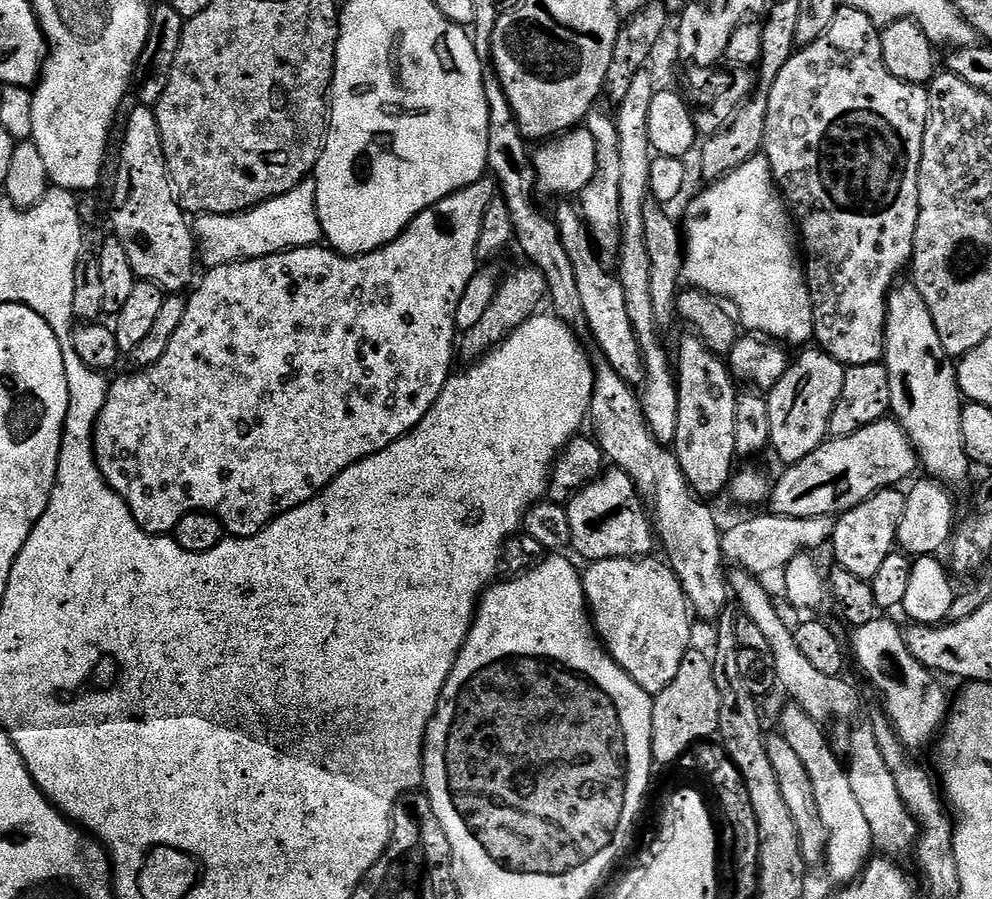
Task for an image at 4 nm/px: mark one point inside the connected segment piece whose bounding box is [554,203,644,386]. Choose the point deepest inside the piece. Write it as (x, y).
(609, 323)

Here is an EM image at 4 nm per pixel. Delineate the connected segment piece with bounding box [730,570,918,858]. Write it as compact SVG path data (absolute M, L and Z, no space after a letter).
M736 570L730 576L730 592L735 603L736 600L740 603L739 611L755 622L766 637L768 652L774 658L777 685L781 689L785 688L788 691L787 699L812 720L841 720L848 727L848 748L852 751L852 757L846 760L846 771L850 778L850 790L854 790L858 807L866 822L870 822L873 849L890 858L898 858L902 852L911 853L918 839L918 829L898 794L898 786L894 786L894 774L890 774L890 766L886 766L882 750L878 750L878 738L874 738L870 712L864 709L859 694L844 678L822 674L802 654L802 650L798 650L795 631L790 624L788 628L771 594L760 584L763 583L749 572Z

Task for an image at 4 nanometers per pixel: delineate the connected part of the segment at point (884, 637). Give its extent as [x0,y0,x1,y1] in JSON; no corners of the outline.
[850,618,950,750]

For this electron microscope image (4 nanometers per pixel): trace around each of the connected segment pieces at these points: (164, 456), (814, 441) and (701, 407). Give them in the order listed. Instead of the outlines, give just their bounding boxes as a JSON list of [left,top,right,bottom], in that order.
[[94,178,498,538],[767,350,844,466],[674,334,738,498]]

